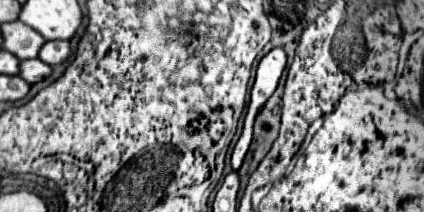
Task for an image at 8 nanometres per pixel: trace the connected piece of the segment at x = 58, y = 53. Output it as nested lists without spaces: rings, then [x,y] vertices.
[[[45,41],[41,45],[39,59],[43,59],[47,65],[65,63],[71,59],[71,47],[67,41]]]

